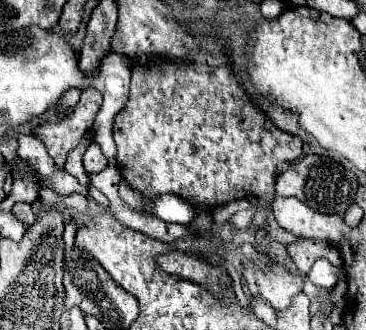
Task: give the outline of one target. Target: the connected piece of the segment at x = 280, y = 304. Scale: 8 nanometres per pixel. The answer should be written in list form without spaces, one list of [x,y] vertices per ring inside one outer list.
[[[275,264],[269,272],[245,266],[243,276],[247,280],[249,294],[255,298],[265,298],[277,312],[289,308],[293,296],[303,290],[303,278],[281,264]]]

